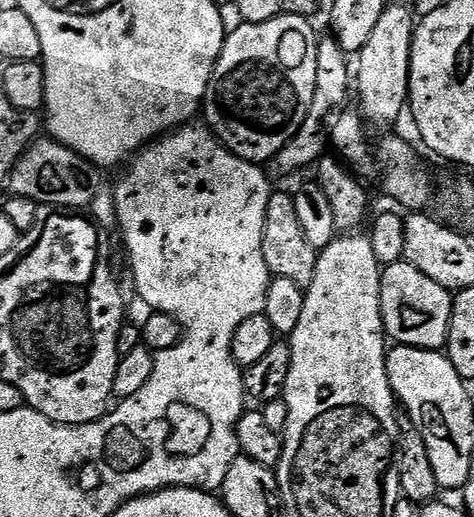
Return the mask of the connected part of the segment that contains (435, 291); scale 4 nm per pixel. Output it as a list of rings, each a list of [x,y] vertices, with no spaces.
[[[409,261],[387,266],[380,274],[380,310],[384,331],[396,345],[419,349],[443,350],[448,344],[453,294],[446,287],[438,287],[434,279],[422,275]]]

